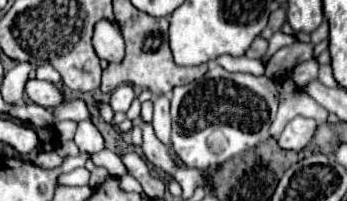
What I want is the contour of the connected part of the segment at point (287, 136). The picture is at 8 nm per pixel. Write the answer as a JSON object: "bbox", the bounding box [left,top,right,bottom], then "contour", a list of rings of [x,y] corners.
{"bbox":[278,117,316,151],"contour":[[[294,117],[292,121],[286,123],[280,139],[278,139],[278,145],[282,149],[294,149],[294,151],[300,151],[304,149],[304,145],[310,143],[312,135],[316,131],[316,121],[314,119],[306,119],[306,117]]]}

